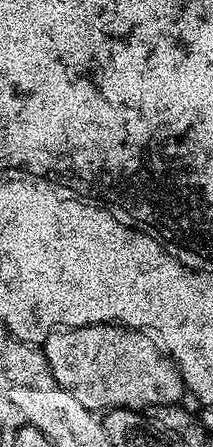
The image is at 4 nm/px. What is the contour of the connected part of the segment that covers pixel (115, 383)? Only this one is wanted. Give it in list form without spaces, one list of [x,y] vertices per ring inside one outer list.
[[[91,324],[85,328],[65,328],[51,332],[42,341],[42,351],[58,386],[70,390],[82,406],[93,410],[109,408],[134,408],[147,410],[156,404],[175,404],[183,401],[186,396],[184,378],[175,363],[169,361],[147,340],[145,333],[115,324]]]

